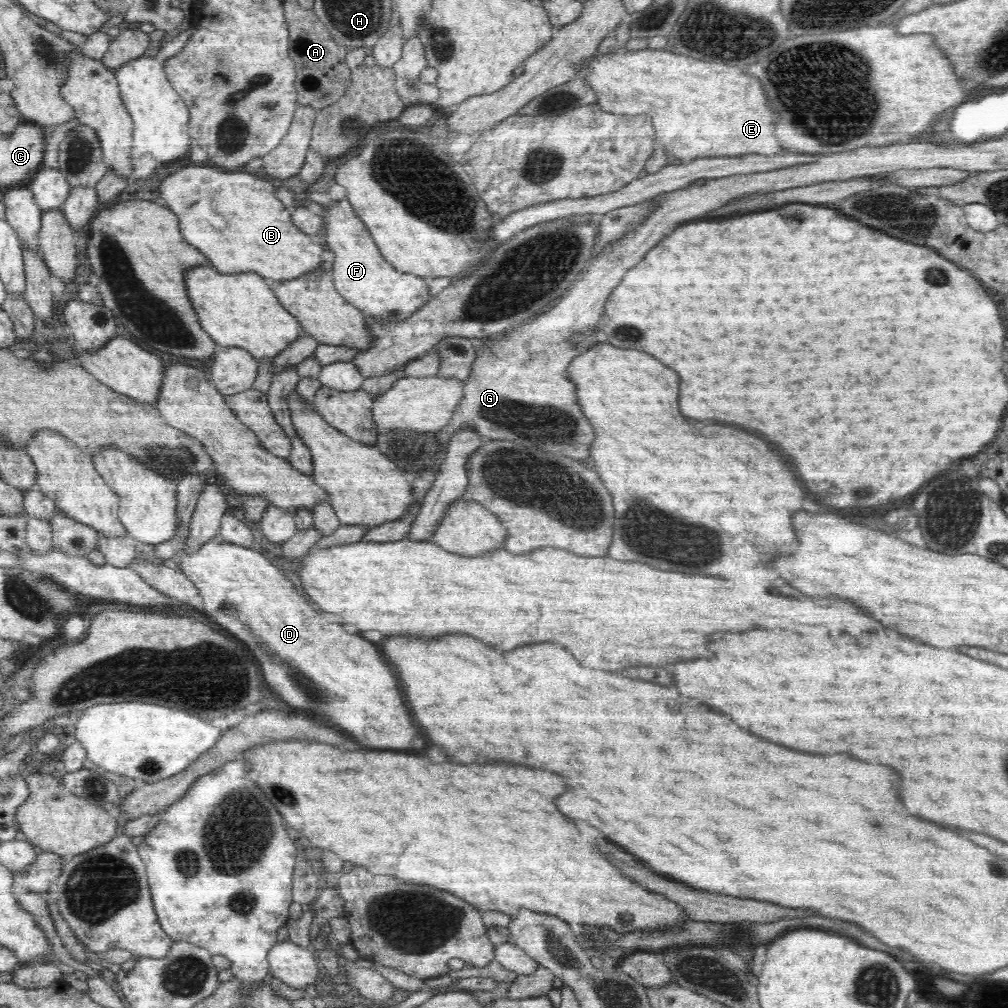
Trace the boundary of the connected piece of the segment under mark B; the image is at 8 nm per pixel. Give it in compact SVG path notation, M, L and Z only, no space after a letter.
M184 166L160 184L162 203L178 217L184 240L202 252L210 266L223 274L256 272L270 283L296 280L321 269L320 254L324 251L291 221L292 215L275 195L275 190L270 182L248 172L222 172L210 166Z

